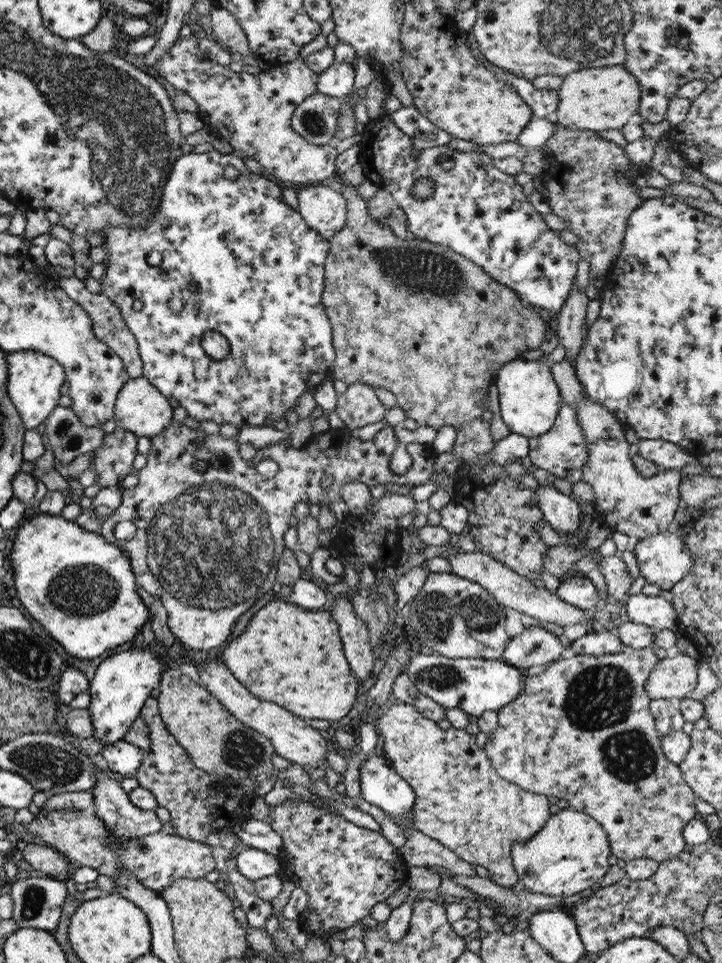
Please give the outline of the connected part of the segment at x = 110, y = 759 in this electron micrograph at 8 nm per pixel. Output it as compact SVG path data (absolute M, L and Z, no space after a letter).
M123 740L106 744L101 754L108 770L125 777L135 774L143 757L140 748Z

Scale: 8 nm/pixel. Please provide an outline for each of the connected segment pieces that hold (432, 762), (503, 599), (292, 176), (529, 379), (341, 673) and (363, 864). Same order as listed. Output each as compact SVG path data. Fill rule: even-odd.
M391 699L390 702L384 707L381 712L377 712L373 718L375 730L378 730L383 736L382 754L387 760L390 767L412 788L414 792L414 801L412 804L412 827L415 830L419 830L437 840L445 848L454 852L463 862L468 862L472 865L483 866L491 874L491 882L497 886L502 886L504 889L510 889L511 887L519 888L517 875L514 873L512 860L510 857L511 845L513 843L524 843L532 834L535 834L545 821L550 817L549 806L547 803L547 797L545 795L535 794L527 792L522 788L519 788L515 783L507 782L503 780L490 765L489 759L486 757L484 750L475 744L475 736L468 734L465 729L455 729L454 727L443 730L437 726L435 721L429 720L424 717L414 706L405 704L401 701Z
M451 535L446 540L441 549L447 553L447 563L449 563L450 571L455 576L460 576L465 580L470 580L475 584L479 584L500 604L509 609L517 610L517 612L531 616L538 621L549 622L549 624L557 624L561 627L567 624L580 624L587 632L592 632L592 613L584 612L576 606L563 602L556 594L552 594L547 589L540 589L531 585L525 577L519 576L515 571L501 565L498 561L490 558L481 552L463 552L459 550L456 535Z
M197 35L178 37L171 48L168 48L167 52L164 52L163 56L156 60L155 73L152 75L159 76L161 80L169 83L172 91L185 92L197 104L196 113L203 119L204 124L208 125L215 140L222 138L227 144L230 144L234 153L237 152L242 157L255 159L263 168L266 176L283 185L330 182L336 172L333 165L335 156L337 156L335 149L327 144L311 144L293 132L290 127L290 118L294 108L306 96L316 91L318 74L309 70L301 58L283 65L269 65L266 72L261 72L257 76L243 72L231 72L228 66L215 64L209 53L199 49L197 40L199 40Z
M515 358L502 364L496 371L499 416L510 433L529 438L541 436L551 429L563 402L549 369L542 361Z
M288 599L271 600L259 612L255 612L245 630L223 648L221 656L235 680L243 684L255 698L275 702L291 714L306 720L317 718L334 724L349 712L356 700L356 691L360 690L344 657L338 626L330 612L305 610Z
M301 799L284 800L282 804L269 806L269 809L270 827L282 838L282 849L278 858L285 865L282 867L283 873L278 876L283 881L293 882L307 894L305 909L297 917L305 934L333 943L333 934L359 924L362 918L370 915L373 906L385 901L395 889L405 883L406 867L396 848L380 831L355 826L341 815L326 812Z

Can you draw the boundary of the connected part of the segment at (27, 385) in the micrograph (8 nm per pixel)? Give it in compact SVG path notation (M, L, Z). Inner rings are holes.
M35 351L9 352L4 359L8 372L6 382L8 397L21 417L24 430L35 430L57 406L59 388L66 380L64 368L51 356Z

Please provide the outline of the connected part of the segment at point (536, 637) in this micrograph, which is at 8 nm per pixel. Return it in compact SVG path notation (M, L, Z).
M527 627L519 637L511 637L503 649L502 660L510 666L540 671L559 659L563 644L541 627Z

